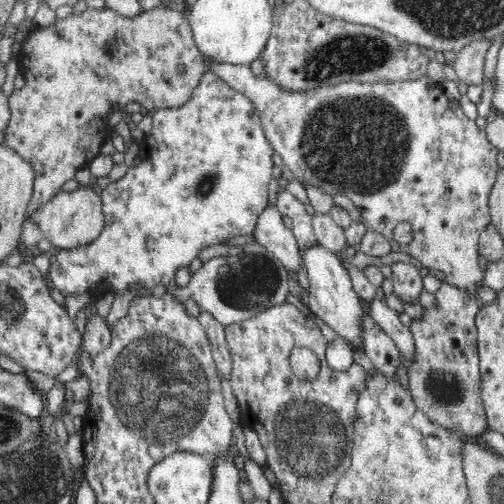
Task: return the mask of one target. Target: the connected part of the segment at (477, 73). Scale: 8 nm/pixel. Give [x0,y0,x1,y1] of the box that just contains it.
[452,38,494,85]

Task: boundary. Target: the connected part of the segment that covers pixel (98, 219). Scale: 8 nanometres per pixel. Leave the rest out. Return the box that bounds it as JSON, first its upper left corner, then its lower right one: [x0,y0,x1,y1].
[35,186,105,251]

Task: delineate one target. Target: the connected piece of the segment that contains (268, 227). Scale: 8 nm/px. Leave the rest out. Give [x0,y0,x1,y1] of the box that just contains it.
[253,205,302,274]

